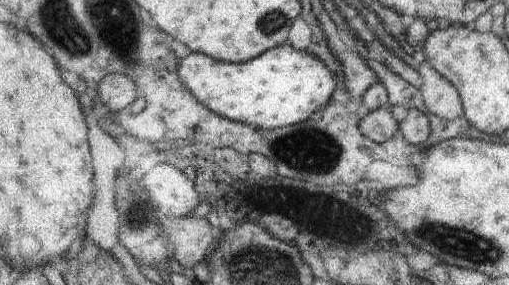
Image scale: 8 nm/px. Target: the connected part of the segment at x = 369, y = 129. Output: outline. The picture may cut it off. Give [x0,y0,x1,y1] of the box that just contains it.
[359,107,400,143]

